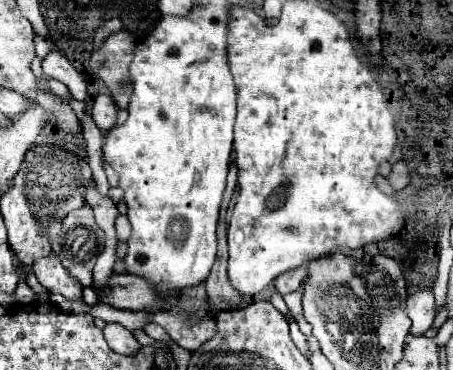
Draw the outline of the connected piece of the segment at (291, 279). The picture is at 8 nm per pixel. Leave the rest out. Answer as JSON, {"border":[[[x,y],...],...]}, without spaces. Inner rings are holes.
{"border":[[[298,268],[298,270],[292,270],[288,274],[282,274],[274,280],[276,284],[276,290],[284,296],[288,292],[294,292],[296,288],[300,288],[304,284],[304,280],[308,278],[308,270],[306,268]]]}

